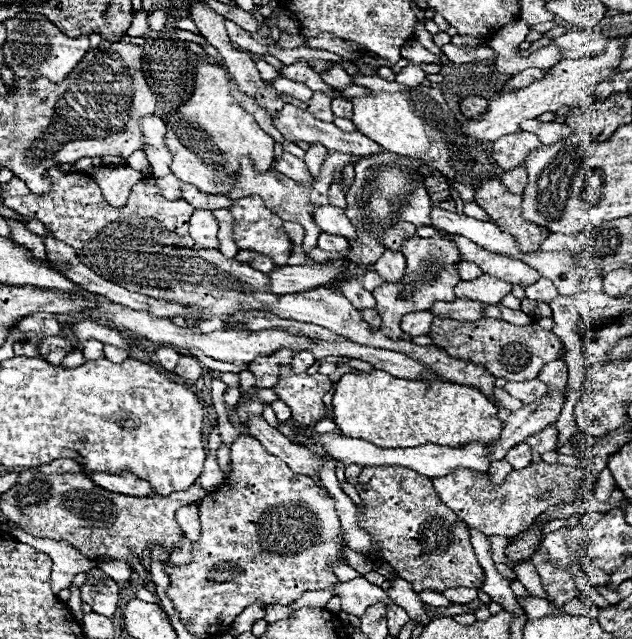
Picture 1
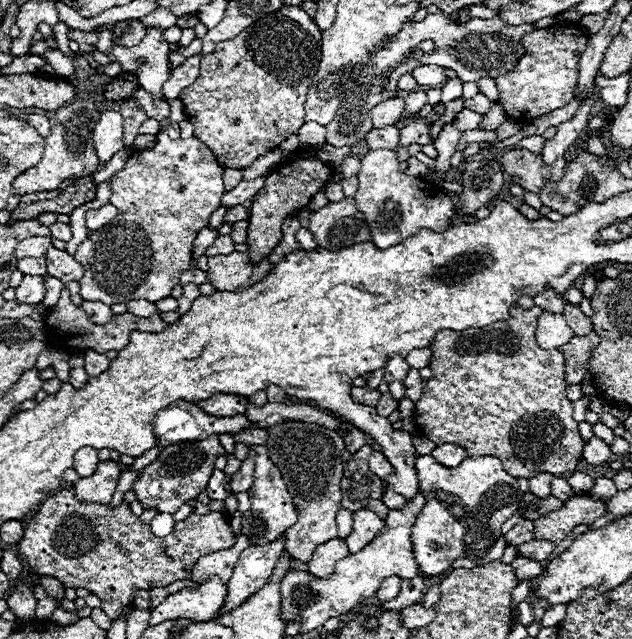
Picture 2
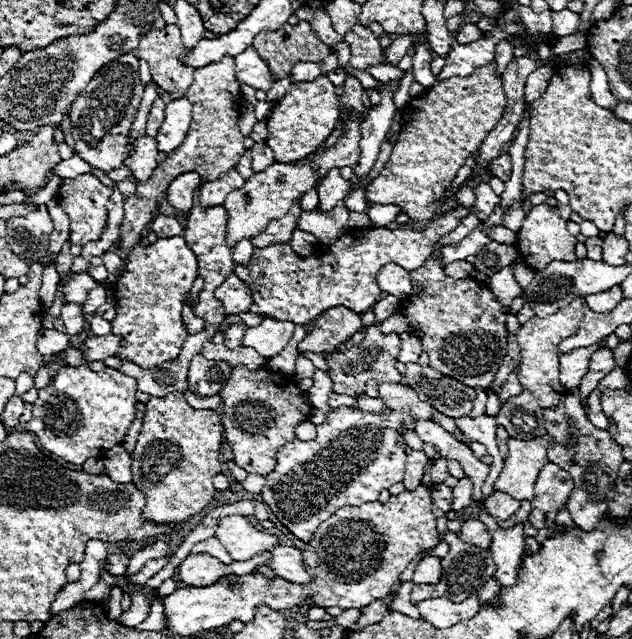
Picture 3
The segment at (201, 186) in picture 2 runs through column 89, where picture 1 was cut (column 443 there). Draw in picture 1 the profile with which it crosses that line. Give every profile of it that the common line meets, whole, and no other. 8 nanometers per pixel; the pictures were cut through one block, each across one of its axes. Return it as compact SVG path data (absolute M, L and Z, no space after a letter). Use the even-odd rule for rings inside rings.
M442 232L434 238L420 238L414 234L402 248L402 254L406 256L406 276L398 284L384 284L376 288L372 294L376 298L376 310L382 316L380 332L388 338L402 338L400 330L400 320L402 316L410 312L422 312L432 306L432 302L452 302L456 296L452 294L456 282L460 282L460 276L454 268L456 262L460 262L458 248L454 246L452 240L448 240Z

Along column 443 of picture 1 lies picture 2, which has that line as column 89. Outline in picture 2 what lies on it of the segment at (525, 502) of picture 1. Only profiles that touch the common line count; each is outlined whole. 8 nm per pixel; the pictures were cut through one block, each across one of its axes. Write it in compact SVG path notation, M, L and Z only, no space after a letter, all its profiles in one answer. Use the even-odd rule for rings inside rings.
M114 460L100 462L96 474L92 478L80 478L74 482L76 486L76 496L84 502L100 502L100 504L110 504L112 496L116 492L116 484L120 478L122 470L120 464Z

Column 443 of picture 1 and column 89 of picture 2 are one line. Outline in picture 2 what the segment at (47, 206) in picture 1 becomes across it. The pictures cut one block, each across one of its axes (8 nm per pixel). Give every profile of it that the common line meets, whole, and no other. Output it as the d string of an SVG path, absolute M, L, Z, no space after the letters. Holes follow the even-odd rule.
M86 350L84 354L84 368L88 370L88 376L92 378L92 376L98 376L98 374L102 374L104 370L108 370L108 366L110 366L110 358L106 356L106 354L98 354L98 352L94 352L94 350Z

